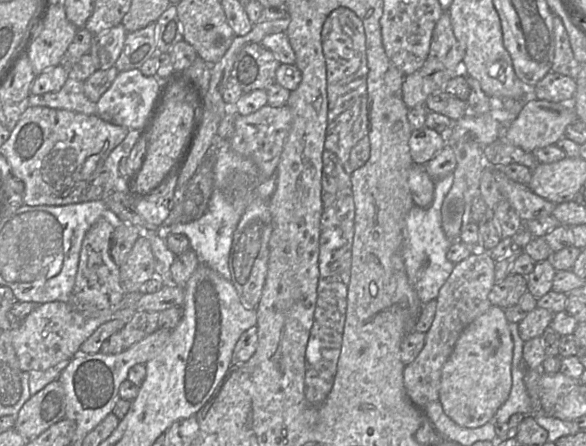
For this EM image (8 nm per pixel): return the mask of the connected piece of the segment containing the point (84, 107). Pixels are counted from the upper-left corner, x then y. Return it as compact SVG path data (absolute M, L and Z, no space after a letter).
M68 78L63 87L57 92L29 95L24 106L43 106L86 115L96 115L96 103L86 97L84 82L74 78Z

